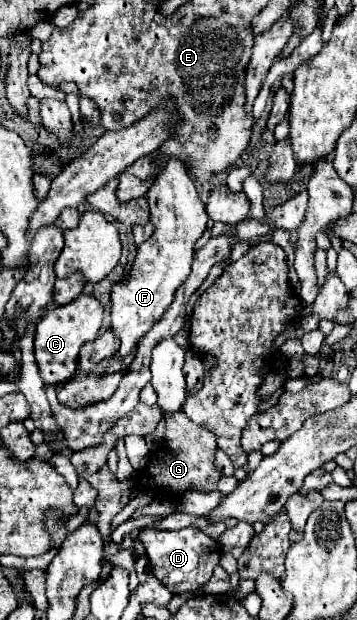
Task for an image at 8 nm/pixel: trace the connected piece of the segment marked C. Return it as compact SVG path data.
M79 295L65 307L49 307L35 327L35 359L45 385L61 385L75 375L77 355L85 341L97 339L101 327L103 307L93 295Z

